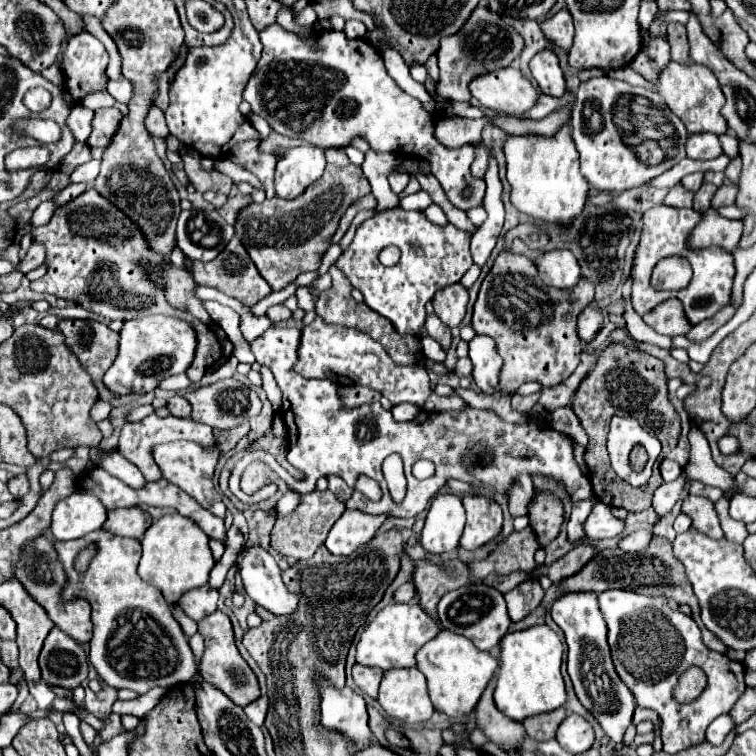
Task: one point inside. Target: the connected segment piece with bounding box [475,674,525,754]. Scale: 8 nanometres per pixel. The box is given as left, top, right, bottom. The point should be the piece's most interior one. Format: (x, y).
(503, 731)

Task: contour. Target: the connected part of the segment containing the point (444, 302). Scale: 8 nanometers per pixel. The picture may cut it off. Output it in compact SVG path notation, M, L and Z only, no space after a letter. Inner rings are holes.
M451 284L435 292L433 296L433 308L435 314L441 318L441 322L449 328L455 328L461 324L465 310L469 302L469 292L463 284Z

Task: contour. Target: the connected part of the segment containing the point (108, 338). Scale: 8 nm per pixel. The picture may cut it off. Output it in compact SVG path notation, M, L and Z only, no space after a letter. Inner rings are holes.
M61 320L57 330L63 332L65 344L91 374L95 386L99 388L99 398L105 402L113 402L115 394L103 388L101 378L117 356L119 334L113 332L107 324L93 320Z

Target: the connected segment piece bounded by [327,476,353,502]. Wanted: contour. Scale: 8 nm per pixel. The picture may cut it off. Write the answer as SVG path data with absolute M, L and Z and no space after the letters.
M329 476L327 480L329 480L329 490L331 490L341 502L347 502L347 500L351 498L353 488L349 488L341 478L337 478L337 476Z

